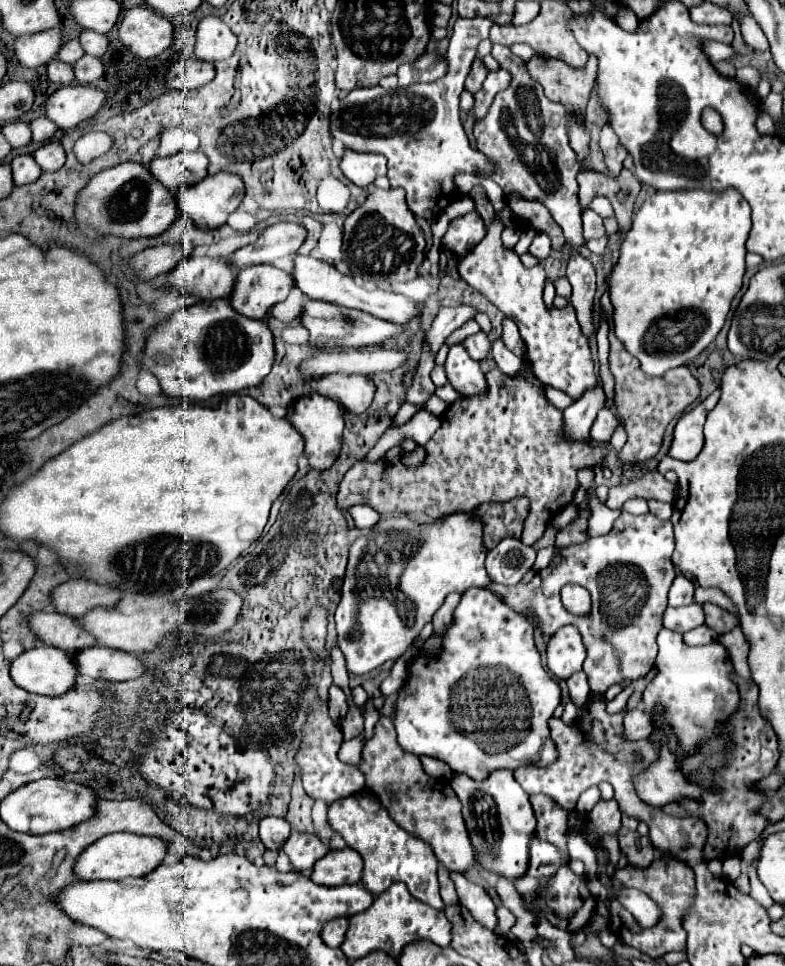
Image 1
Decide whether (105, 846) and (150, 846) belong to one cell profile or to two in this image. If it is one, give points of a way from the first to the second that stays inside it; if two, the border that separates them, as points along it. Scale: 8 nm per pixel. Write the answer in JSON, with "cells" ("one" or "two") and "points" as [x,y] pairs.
{"cells":"one","points":[[128,850]]}

